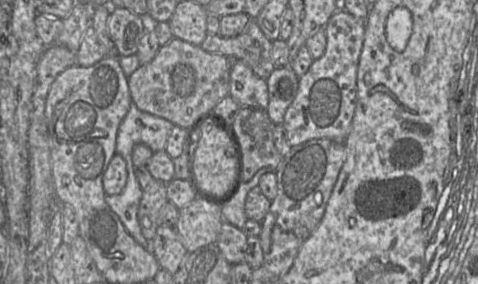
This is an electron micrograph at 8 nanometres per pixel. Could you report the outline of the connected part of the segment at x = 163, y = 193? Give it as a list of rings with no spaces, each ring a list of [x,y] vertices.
[[[161,181],[143,191],[138,209],[138,221],[143,236],[152,241],[159,227],[159,216],[168,202],[166,184]]]

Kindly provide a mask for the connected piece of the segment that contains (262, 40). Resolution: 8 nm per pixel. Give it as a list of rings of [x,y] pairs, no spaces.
[[[252,18],[241,34],[234,37],[208,34],[200,47],[209,53],[221,54],[230,60],[245,62],[264,80],[276,68],[271,56],[272,41]]]

